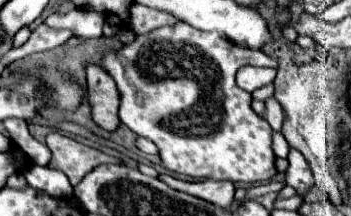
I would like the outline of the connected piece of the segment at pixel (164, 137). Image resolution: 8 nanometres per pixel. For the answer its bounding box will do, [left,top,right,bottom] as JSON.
[103,22,277,182]

